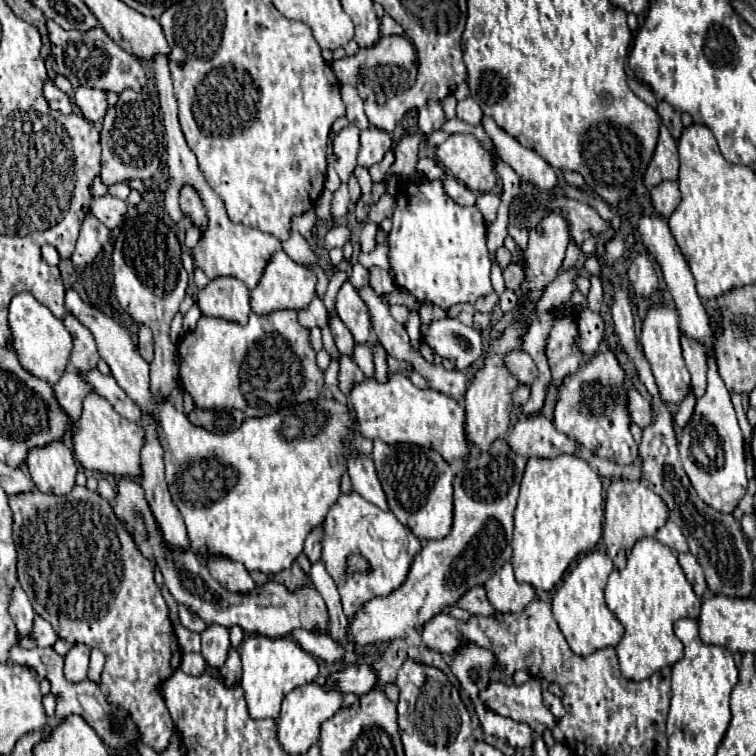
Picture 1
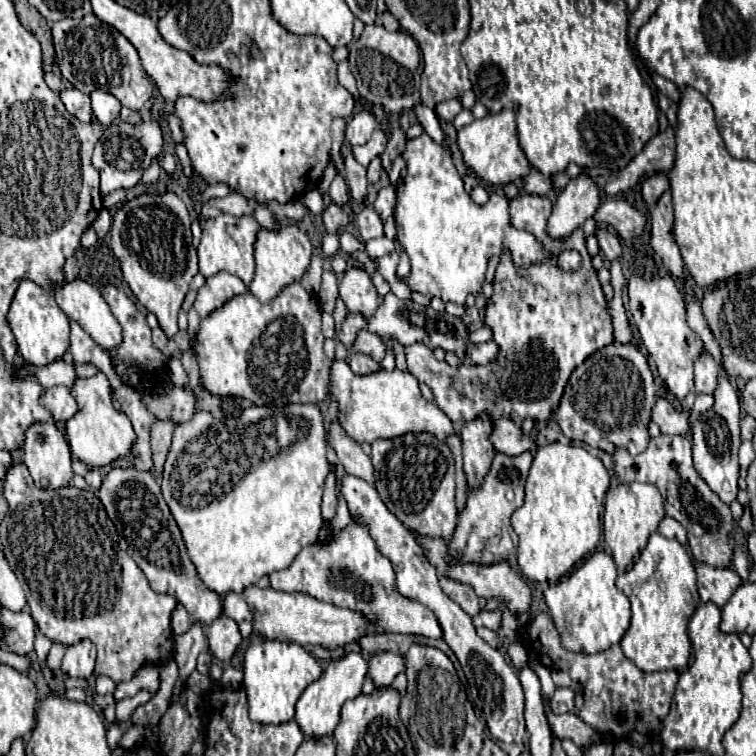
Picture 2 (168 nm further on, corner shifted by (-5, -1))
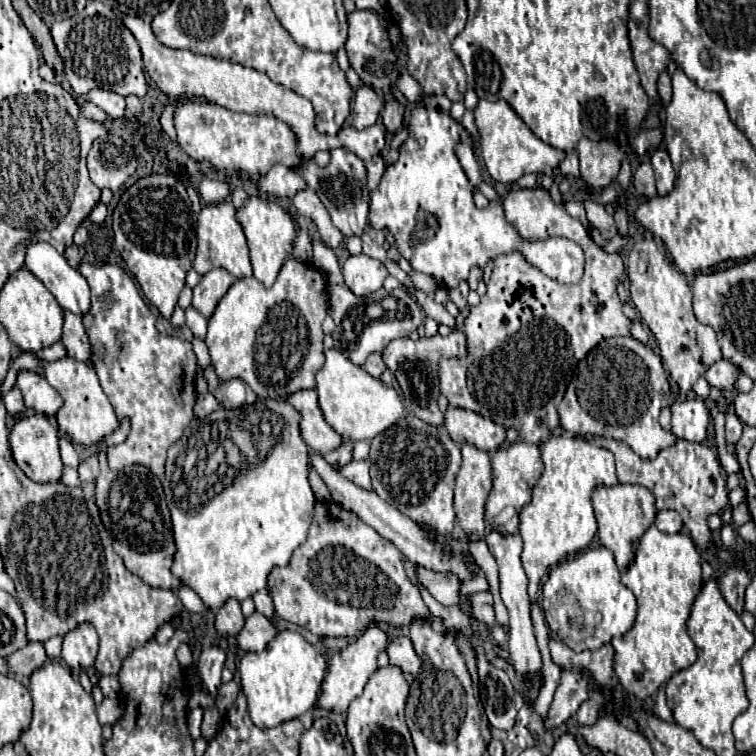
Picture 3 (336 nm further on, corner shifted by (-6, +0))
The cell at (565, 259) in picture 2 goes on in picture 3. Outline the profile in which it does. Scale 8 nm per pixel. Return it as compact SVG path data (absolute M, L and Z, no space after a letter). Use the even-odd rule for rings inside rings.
M423 104L413 106L411 118L409 118L409 138L399 148L399 160L391 166L387 166L381 184L377 190L371 192L371 206L369 206L369 222L375 228L389 228L391 236L395 238L397 252L413 266L413 270L423 272L437 280L437 284L445 284L447 290L457 288L459 282L469 278L469 272L473 266L485 268L491 256L501 256L505 252L517 252L521 254L531 266L541 270L545 276L561 282L561 284L575 284L583 276L583 250L579 244L567 238L547 238L547 240L523 240L519 232L515 232L513 224L507 224L507 218L503 216L503 196L499 194L497 200L489 202L487 208L479 210L473 202L473 186L469 184L457 156L455 156L455 144L459 142L461 134L467 134L467 130L453 120L447 112L437 108L425 108Z

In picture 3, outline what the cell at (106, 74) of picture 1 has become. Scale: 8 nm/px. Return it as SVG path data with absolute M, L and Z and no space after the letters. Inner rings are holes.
M89 2L79 16L51 24L53 42L65 62L65 76L75 94L85 96L93 88L117 92L121 96L147 94L147 80L141 62L141 50L121 18L101 2Z

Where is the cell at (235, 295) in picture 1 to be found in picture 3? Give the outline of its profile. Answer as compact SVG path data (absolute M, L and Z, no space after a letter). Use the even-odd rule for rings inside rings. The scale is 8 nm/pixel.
M217 268L207 272L201 282L193 288L193 308L197 308L205 318L211 318L215 306L231 288L237 278L231 276L227 270Z

